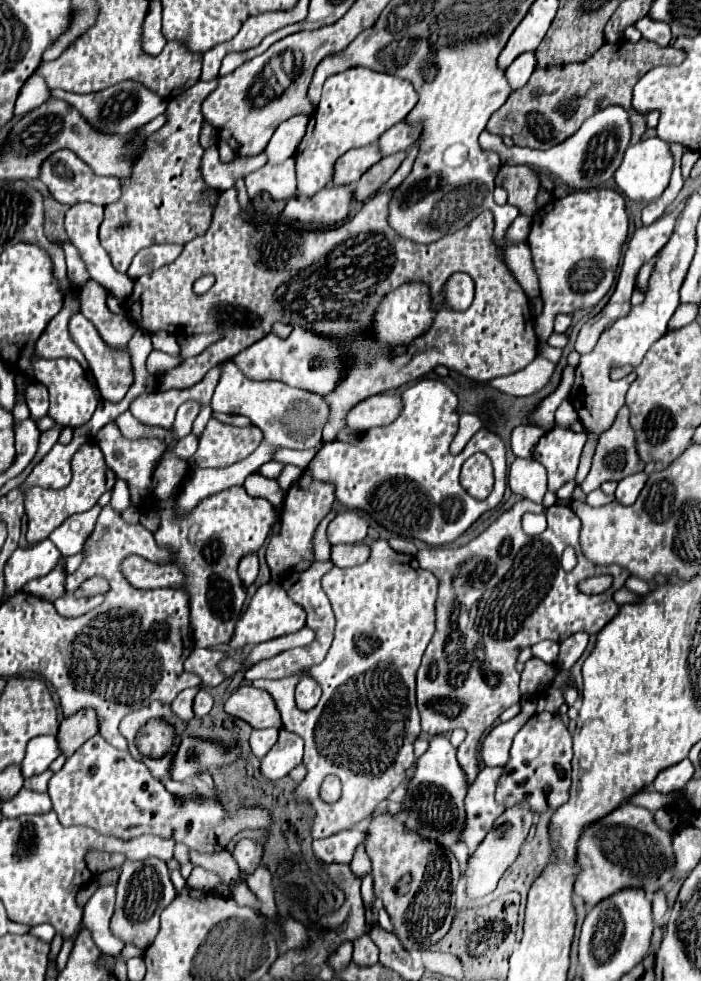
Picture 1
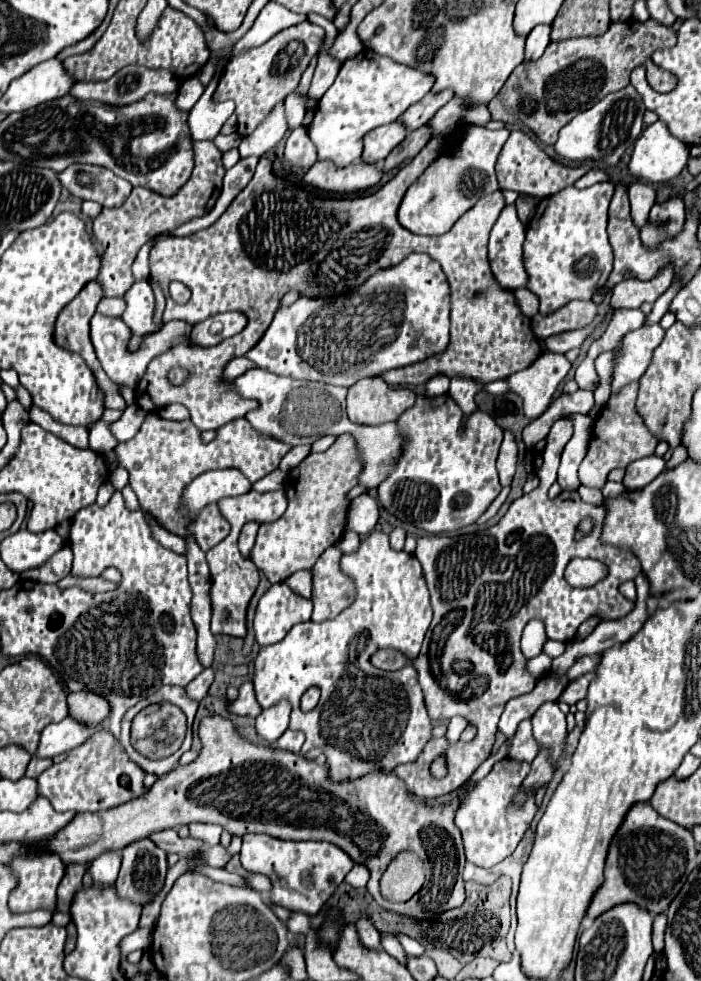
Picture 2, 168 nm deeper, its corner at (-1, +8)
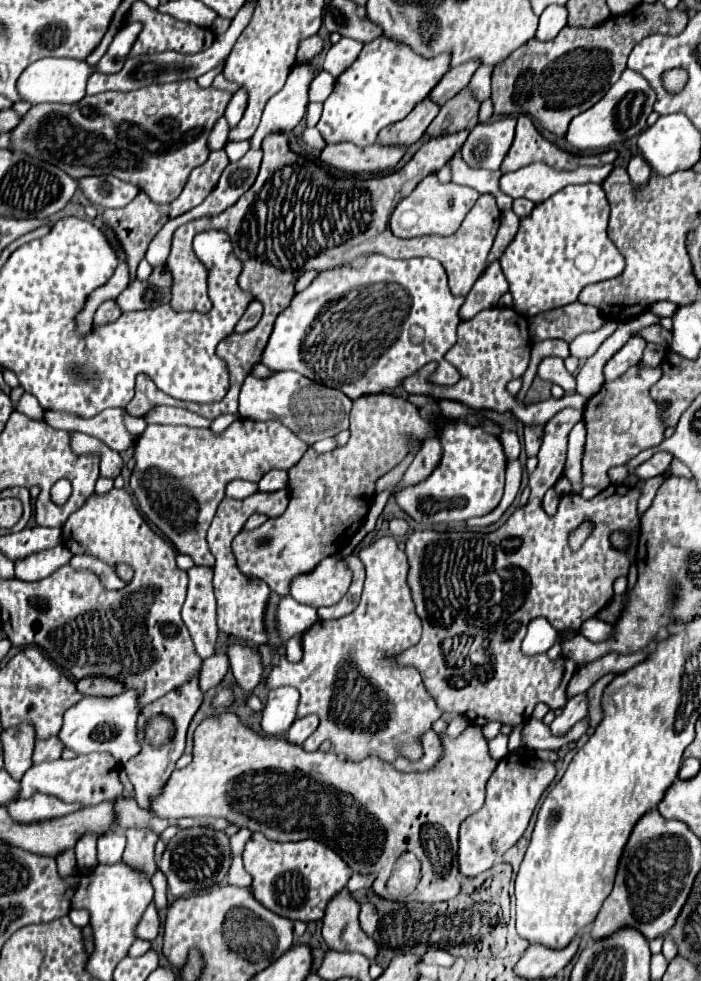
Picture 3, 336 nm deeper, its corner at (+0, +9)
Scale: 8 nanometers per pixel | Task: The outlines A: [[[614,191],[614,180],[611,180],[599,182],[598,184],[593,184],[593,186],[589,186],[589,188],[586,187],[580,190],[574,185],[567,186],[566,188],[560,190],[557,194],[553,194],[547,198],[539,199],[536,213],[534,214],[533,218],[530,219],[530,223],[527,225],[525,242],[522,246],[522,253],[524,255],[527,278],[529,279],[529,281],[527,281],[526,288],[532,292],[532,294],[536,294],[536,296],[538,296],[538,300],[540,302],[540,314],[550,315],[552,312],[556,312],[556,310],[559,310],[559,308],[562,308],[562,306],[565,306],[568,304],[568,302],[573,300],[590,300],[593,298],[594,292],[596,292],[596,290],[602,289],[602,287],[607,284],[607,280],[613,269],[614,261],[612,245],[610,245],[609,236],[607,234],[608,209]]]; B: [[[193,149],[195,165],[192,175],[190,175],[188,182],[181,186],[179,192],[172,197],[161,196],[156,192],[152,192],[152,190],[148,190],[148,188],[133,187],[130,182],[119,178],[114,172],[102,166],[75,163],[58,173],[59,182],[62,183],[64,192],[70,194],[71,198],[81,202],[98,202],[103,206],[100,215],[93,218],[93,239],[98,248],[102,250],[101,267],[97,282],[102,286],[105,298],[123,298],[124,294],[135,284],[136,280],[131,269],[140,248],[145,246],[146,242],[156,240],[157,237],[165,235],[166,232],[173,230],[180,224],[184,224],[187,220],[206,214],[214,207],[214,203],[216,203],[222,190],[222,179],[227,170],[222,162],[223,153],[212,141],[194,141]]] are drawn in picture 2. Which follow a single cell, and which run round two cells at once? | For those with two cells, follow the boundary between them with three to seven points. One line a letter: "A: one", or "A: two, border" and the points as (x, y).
A: one
B: two, border (133, 187), (120, 205), (103, 208)

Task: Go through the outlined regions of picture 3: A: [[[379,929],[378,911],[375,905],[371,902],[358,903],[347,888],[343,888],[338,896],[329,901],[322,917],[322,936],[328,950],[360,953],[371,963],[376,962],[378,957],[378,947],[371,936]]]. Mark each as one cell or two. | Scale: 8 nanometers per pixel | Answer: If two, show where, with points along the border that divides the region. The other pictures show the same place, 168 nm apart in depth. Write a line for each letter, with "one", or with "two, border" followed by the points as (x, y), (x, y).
A: two, border (360, 904), (359, 926), (370, 937)

